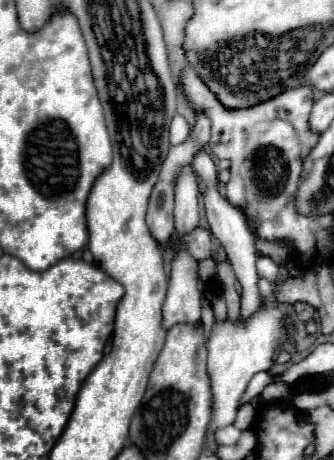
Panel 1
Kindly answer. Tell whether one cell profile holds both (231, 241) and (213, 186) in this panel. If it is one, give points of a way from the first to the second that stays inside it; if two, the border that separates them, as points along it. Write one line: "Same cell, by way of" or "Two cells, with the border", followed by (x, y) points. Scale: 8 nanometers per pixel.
Same cell, by way of (217, 206)

